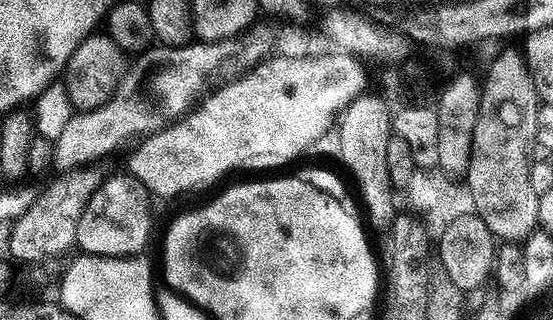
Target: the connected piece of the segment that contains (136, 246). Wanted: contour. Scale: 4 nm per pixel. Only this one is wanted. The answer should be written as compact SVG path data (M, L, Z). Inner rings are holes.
M128 172L115 174L101 182L87 200L77 225L76 249L82 255L95 257L128 258L142 253L153 230L153 218L149 215L149 189Z

